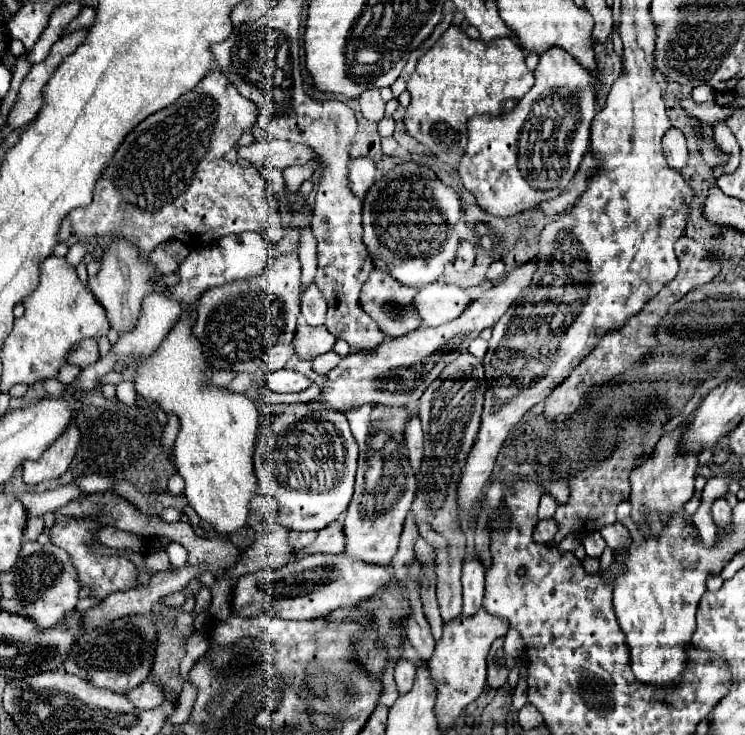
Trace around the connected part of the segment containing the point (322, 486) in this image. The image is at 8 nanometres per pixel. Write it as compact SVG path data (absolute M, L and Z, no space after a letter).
M306 403L286 405L286 411L274 419L272 435L256 445L254 473L258 479L258 493L274 497L278 503L276 523L294 531L320 531L340 519L352 501L358 447L352 439L348 419L344 413L324 409L318 411L318 415L314 415L312 419L308 419L304 417L304 405Z

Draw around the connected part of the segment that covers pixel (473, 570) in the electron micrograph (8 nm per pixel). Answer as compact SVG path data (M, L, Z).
M478 557L464 559L462 565L462 595L464 595L464 615L474 615L482 607L484 599L484 575L486 569Z

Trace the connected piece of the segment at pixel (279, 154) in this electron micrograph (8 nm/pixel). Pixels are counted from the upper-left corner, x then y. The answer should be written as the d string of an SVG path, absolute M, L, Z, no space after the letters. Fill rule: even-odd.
M266 139L266 141L254 141L248 147L238 147L238 157L248 159L252 165L286 169L290 165L304 165L310 159L316 159L316 153L306 145Z

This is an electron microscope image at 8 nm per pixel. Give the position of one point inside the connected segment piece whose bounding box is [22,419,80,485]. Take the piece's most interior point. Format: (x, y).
(55, 460)

